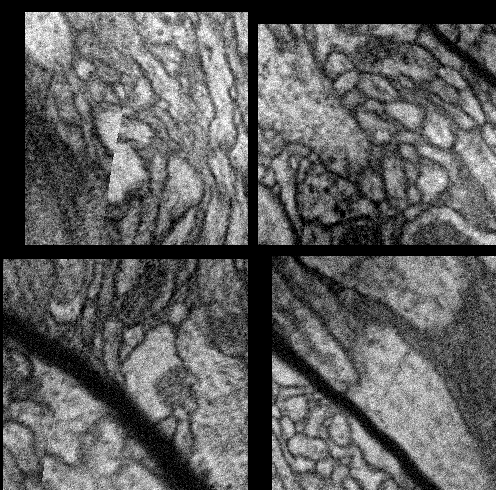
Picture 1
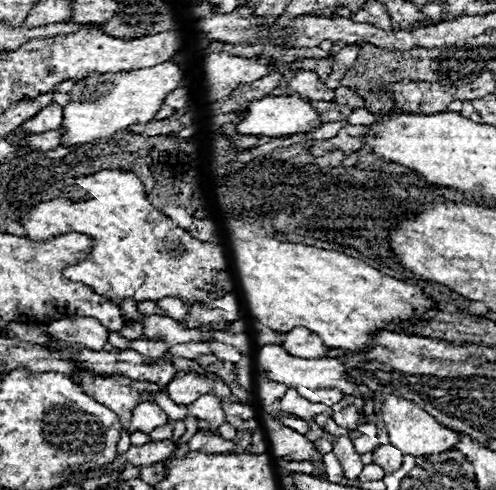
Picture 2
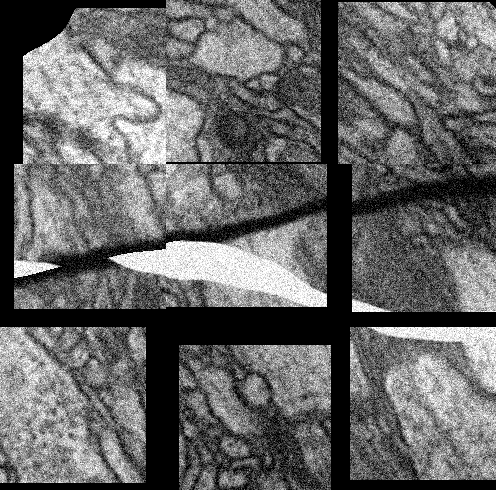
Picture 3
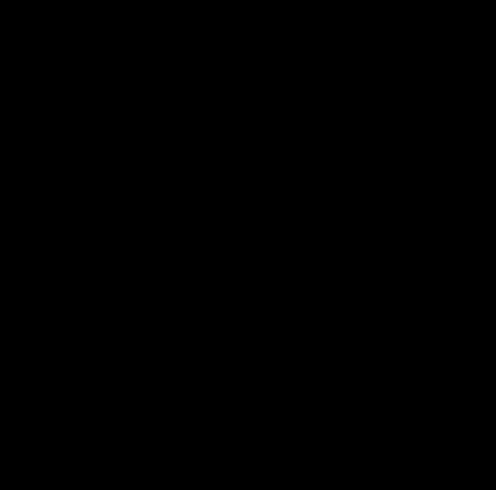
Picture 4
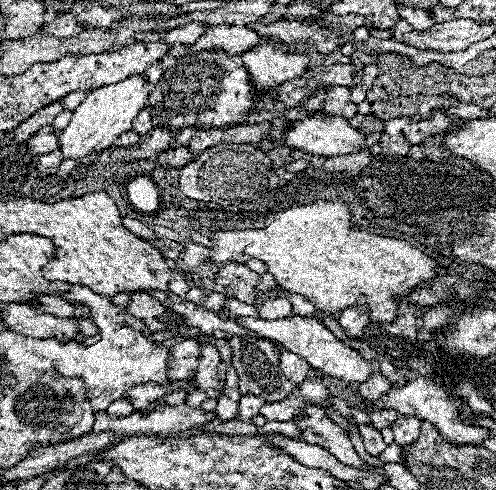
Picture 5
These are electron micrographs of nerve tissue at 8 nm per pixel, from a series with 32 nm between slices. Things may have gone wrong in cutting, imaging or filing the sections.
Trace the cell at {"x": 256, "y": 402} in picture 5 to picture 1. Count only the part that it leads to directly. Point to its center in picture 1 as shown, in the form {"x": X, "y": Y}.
{"x": 342, "y": 84}

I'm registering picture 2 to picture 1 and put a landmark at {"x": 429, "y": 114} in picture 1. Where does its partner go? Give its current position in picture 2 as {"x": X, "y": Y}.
{"x": 202, "y": 391}

